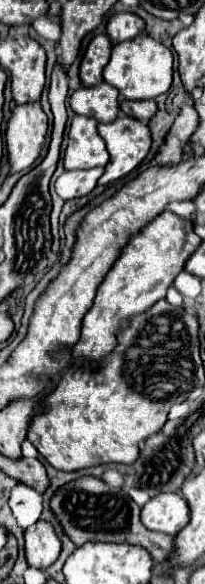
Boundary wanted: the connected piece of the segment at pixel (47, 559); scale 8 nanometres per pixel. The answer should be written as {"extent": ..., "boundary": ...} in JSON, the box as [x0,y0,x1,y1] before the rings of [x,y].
{"extent":[25,522,61,568],"boundary":[[[35,522],[25,530],[25,558],[31,568],[49,568],[61,552],[61,542],[49,522]]]}

